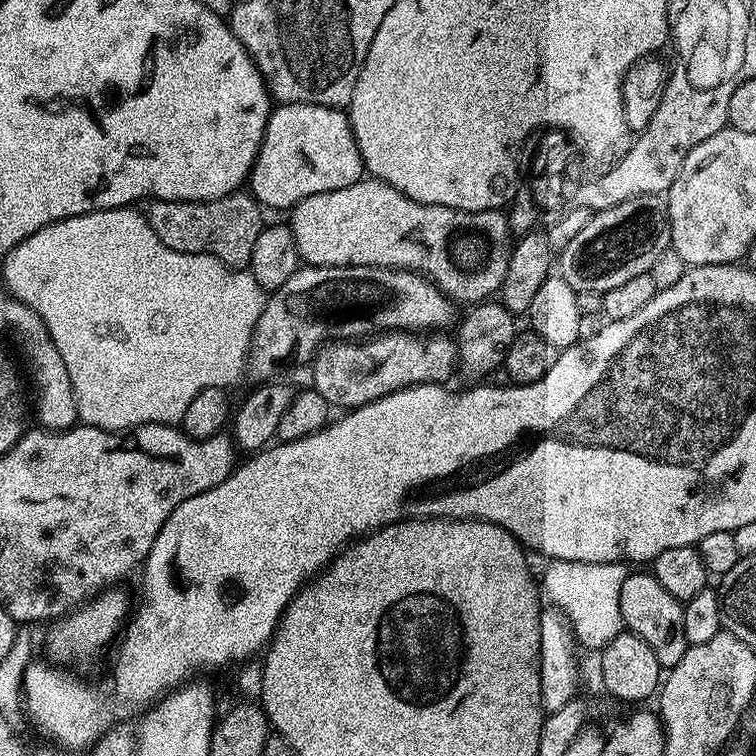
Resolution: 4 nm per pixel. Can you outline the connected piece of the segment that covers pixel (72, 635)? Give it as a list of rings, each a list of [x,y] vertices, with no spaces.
[[[120,586],[105,587],[103,592],[97,592],[91,600],[81,604],[78,608],[72,609],[67,616],[61,616],[60,619],[53,620],[47,625],[48,633],[44,636],[44,648],[48,651],[49,656],[47,659],[51,661],[53,665],[60,666],[67,663],[68,661],[66,660],[76,660],[86,656],[98,655],[100,648],[106,647],[108,643],[111,645],[113,641],[121,635],[122,629],[129,619],[129,616],[130,604],[128,608],[127,594],[120,589]]]

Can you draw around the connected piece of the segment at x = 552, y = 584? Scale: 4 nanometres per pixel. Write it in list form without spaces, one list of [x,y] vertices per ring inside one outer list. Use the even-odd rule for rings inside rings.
[[[548,560],[545,563],[542,592],[547,603],[561,608],[564,616],[576,633],[576,642],[581,649],[596,648],[603,650],[625,631],[622,618],[622,582],[626,582],[630,568],[627,563],[603,564],[602,562],[566,562]]]

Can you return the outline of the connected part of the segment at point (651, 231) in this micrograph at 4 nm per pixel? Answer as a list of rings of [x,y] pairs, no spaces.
[[[660,196],[630,198],[618,206],[610,206],[592,215],[585,228],[570,241],[570,246],[566,246],[558,253],[558,275],[566,282],[570,282],[570,286],[577,293],[582,290],[594,290],[603,294],[614,290],[614,286],[620,285],[621,282],[627,282],[630,278],[638,278],[638,274],[649,272],[658,254],[669,248],[671,242],[667,203]]]

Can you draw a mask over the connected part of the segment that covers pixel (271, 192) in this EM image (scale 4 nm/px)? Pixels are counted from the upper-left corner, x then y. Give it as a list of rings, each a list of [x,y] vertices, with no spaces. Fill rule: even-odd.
[[[280,104],[273,107],[272,114],[266,122],[264,137],[252,167],[250,192],[265,209],[291,210],[298,202],[310,198],[310,194],[342,190],[346,186],[354,186],[354,182],[365,179],[365,176],[364,159],[358,150],[358,142],[354,138],[347,111],[317,104]]]

